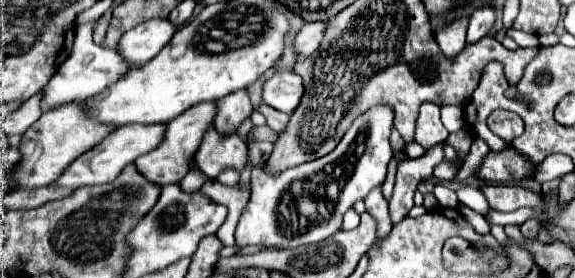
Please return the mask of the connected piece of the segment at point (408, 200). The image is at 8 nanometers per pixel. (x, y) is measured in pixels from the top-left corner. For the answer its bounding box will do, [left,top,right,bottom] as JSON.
[389,143,443,223]

